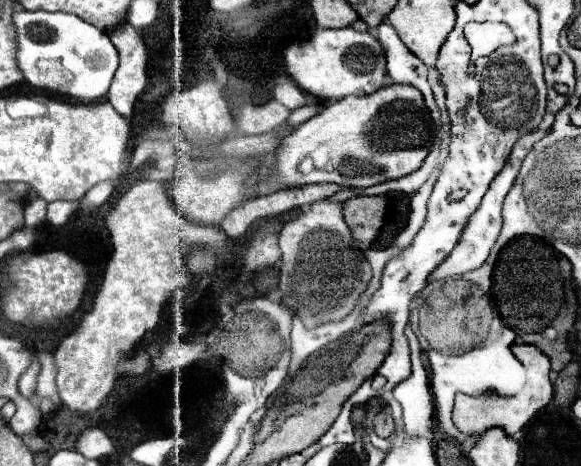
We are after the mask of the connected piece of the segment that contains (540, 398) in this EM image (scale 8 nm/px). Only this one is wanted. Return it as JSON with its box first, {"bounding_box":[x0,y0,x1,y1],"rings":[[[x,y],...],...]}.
{"bounding_box":[453,344,553,436],"rings":[[[513,344],[511,352],[515,354],[515,358],[523,364],[529,366],[529,384],[525,388],[531,390],[523,390],[515,396],[493,396],[493,392],[485,392],[481,396],[465,396],[465,394],[457,394],[455,398],[455,406],[453,406],[453,424],[459,428],[459,432],[467,434],[467,436],[479,436],[483,432],[487,432],[489,428],[505,428],[505,432],[509,432],[509,436],[513,436],[515,432],[519,432],[543,406],[549,404],[551,396],[553,396],[553,386],[549,380],[549,358],[535,346],[531,344]]]}

